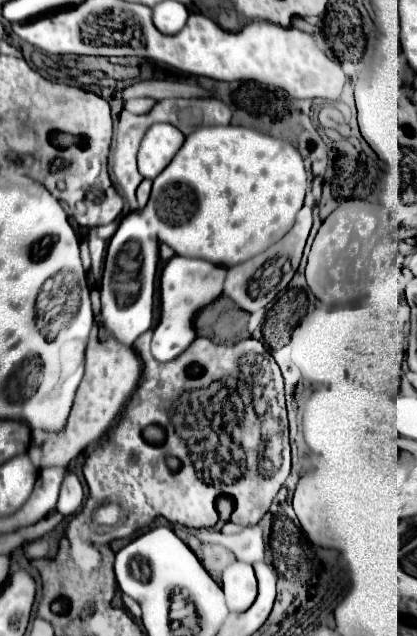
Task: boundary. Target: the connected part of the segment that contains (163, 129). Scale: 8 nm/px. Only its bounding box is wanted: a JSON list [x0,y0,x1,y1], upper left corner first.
[137,124,185,180]

